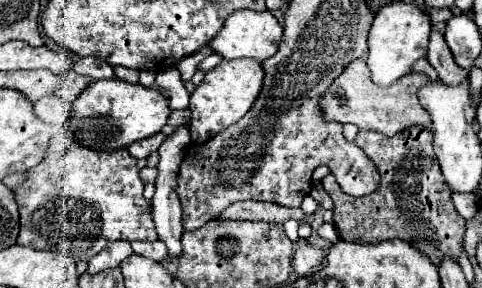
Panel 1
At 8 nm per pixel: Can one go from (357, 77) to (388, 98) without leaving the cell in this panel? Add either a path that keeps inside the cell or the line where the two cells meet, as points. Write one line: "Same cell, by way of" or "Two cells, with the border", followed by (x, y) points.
Same cell, by way of (370, 92)

